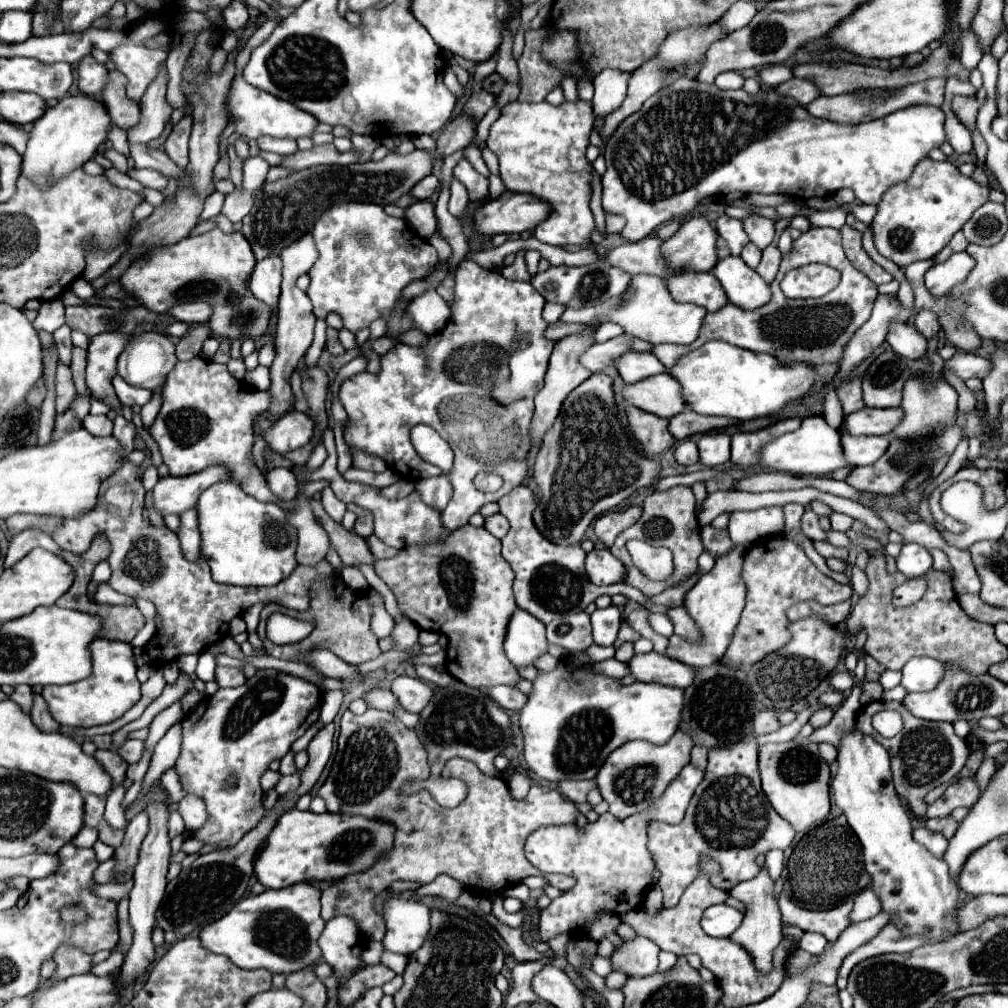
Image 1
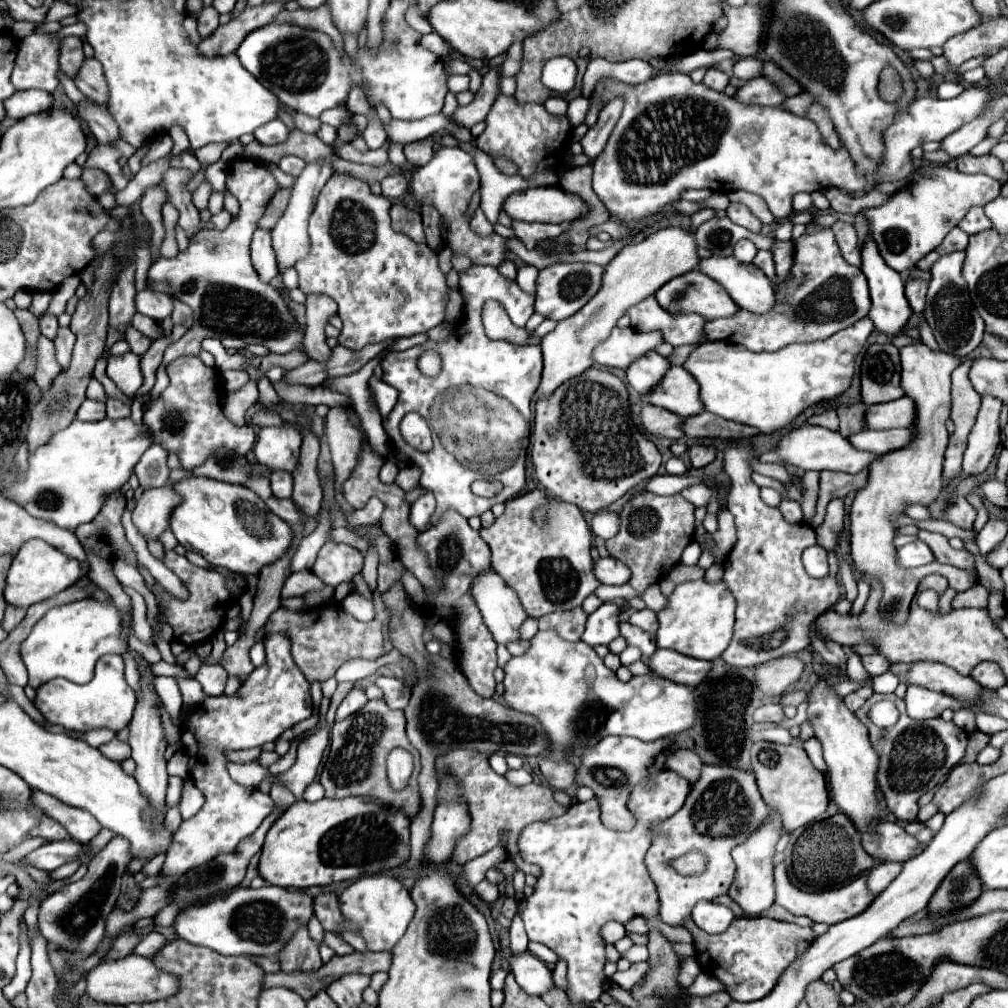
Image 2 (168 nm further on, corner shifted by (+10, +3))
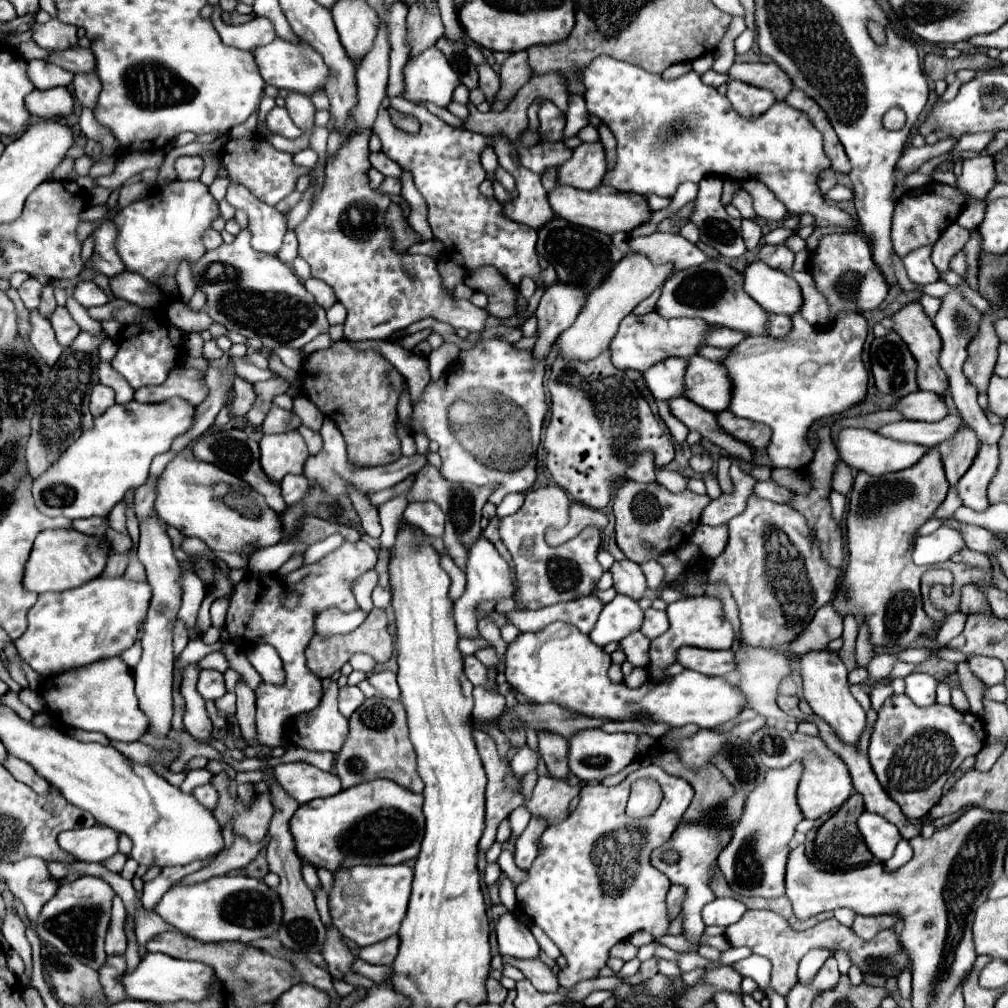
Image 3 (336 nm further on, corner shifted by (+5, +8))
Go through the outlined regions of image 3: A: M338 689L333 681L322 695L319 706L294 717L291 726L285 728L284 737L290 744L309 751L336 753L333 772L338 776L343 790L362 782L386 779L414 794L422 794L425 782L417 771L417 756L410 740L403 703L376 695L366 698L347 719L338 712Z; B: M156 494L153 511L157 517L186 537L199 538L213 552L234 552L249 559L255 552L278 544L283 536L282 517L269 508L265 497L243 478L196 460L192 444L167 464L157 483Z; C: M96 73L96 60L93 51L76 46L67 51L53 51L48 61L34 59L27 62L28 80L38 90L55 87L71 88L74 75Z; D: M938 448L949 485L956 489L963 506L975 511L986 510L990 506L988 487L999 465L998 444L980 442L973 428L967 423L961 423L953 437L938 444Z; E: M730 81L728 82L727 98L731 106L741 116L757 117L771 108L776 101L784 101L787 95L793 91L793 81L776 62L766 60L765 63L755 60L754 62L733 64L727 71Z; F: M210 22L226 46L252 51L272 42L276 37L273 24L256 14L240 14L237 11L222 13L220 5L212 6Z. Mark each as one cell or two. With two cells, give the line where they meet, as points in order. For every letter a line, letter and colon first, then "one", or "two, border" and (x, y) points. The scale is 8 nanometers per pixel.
A: two, border (348, 719), (347, 735), (338, 749), (338, 753)
B: one
C: two, border (48, 62), (54, 62), (73, 75)
D: two, border (980, 442), (970, 465), (956, 482), (955, 486)
E: two, border (730, 79), (740, 79), (754, 85), (766, 87), (776, 100)
F: two, border (222, 13), (222, 21), (232, 25), (244, 23), (255, 18)

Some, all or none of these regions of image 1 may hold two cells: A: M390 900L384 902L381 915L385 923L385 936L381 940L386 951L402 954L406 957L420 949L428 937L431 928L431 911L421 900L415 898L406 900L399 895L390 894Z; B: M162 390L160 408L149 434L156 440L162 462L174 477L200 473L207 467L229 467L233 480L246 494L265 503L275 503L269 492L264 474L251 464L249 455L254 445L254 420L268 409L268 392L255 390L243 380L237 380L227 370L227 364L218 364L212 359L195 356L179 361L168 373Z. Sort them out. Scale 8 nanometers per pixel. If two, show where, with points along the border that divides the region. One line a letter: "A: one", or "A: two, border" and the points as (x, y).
A: one
B: one

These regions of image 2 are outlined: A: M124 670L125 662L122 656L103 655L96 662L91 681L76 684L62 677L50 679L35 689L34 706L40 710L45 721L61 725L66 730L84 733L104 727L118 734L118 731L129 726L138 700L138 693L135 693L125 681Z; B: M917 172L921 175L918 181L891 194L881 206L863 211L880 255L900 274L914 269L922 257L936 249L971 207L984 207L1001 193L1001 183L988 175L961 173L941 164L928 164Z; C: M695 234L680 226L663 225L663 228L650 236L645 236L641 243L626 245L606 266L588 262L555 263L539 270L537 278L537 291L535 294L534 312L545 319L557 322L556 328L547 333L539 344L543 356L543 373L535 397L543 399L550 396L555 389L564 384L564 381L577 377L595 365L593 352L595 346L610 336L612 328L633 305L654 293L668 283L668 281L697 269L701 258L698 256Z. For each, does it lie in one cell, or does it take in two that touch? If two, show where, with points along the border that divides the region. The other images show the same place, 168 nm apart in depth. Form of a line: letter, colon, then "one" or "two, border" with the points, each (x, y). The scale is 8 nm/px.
A: one
B: one
C: two, border (604, 266), (601, 284), (596, 292), (575, 313), (557, 322)

